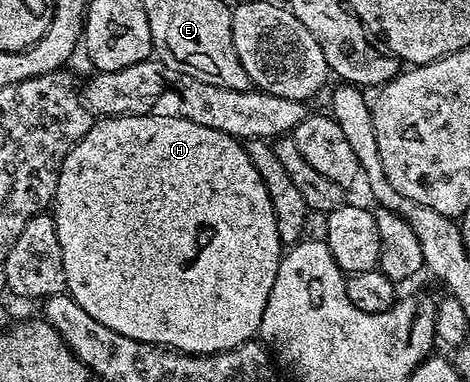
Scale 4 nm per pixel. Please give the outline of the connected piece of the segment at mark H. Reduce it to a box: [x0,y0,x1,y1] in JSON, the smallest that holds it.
[56,115,283,355]

